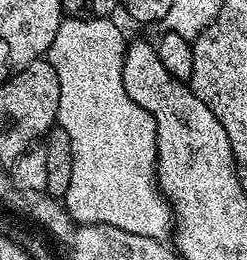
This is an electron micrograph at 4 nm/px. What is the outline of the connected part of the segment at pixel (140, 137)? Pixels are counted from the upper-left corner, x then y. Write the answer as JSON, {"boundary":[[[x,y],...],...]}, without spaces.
{"boundary":[[[66,16],[56,32],[56,40],[52,40],[48,60],[52,68],[56,68],[56,80],[60,80],[57,125],[62,126],[64,132],[68,132],[68,140],[72,140],[72,184],[68,184],[64,205],[75,223],[124,228],[124,232],[162,240],[172,230],[172,207],[158,189],[156,124],[154,117],[126,91],[122,73],[128,38],[122,35],[114,20],[110,16]]]}

